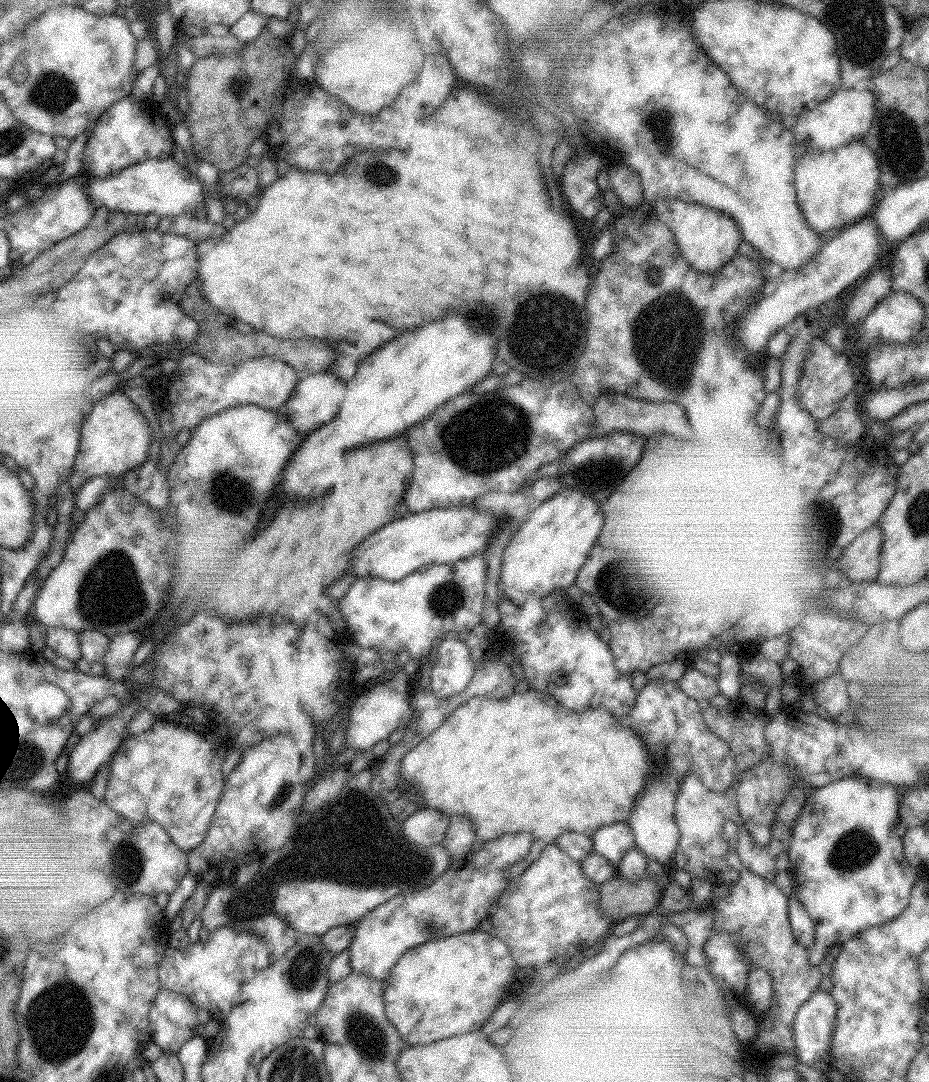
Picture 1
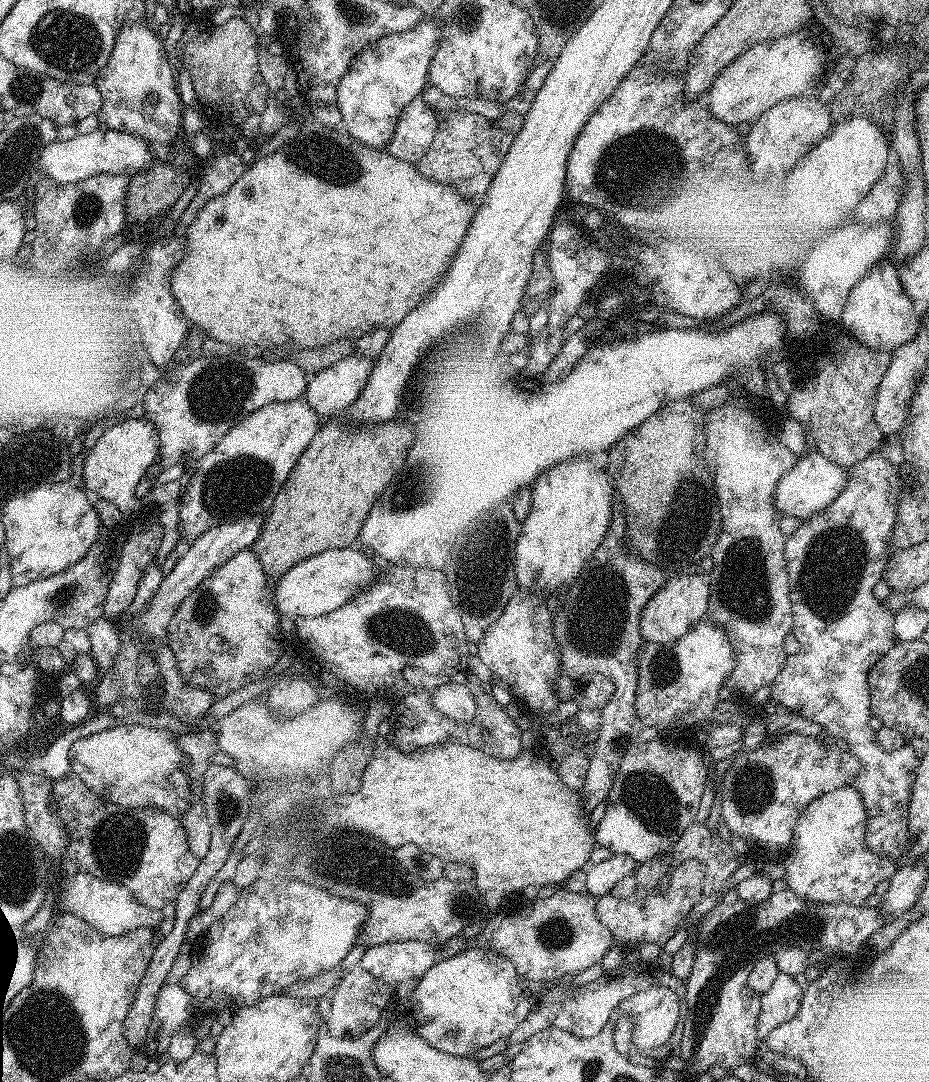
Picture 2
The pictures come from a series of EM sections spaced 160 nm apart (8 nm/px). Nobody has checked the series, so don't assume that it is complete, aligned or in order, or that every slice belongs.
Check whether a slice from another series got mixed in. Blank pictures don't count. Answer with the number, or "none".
none

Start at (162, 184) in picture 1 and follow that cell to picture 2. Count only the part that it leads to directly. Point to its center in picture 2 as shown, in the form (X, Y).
(115, 153)

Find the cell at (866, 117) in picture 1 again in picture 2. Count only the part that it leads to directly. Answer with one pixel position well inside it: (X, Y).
(788, 130)

